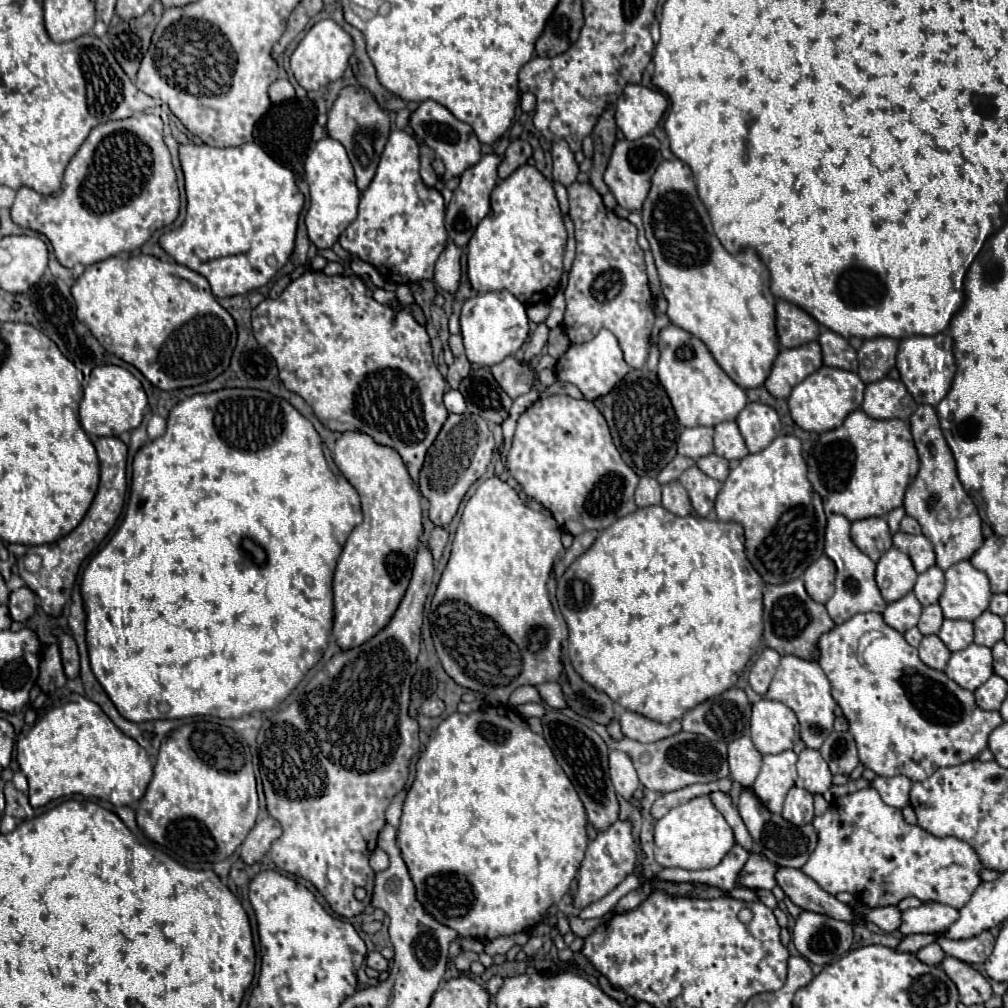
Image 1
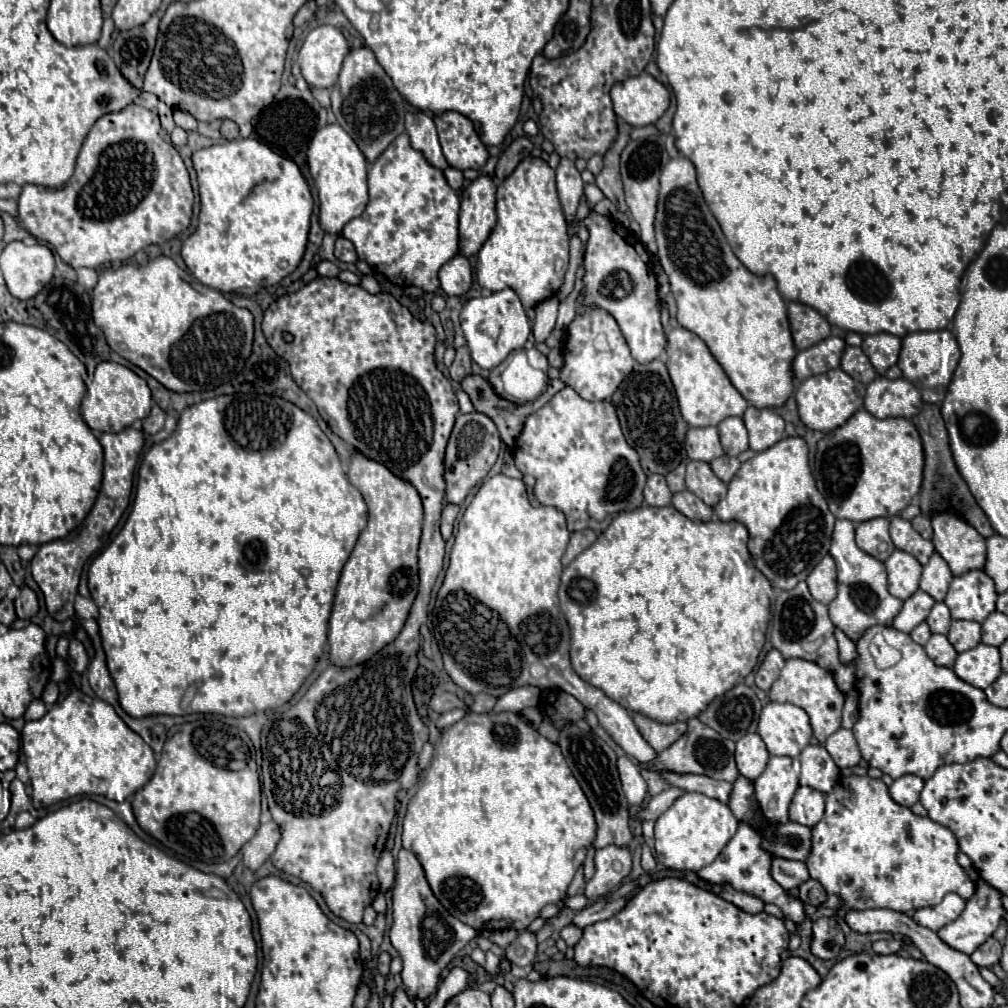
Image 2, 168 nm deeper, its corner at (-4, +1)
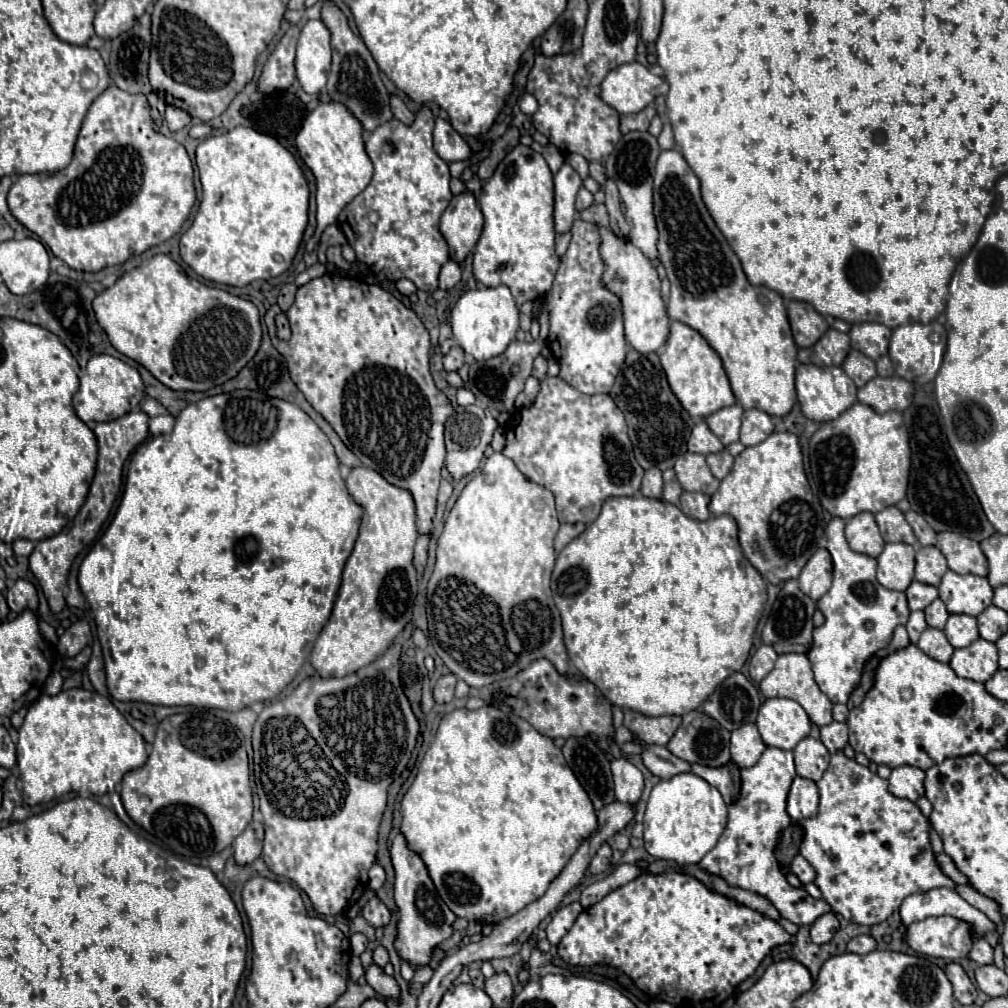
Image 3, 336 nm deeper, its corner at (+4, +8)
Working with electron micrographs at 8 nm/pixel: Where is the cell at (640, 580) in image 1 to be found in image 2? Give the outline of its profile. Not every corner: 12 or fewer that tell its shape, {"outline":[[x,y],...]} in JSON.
{"outline":[[620,513],[562,573],[574,671],[687,722],[756,665],[738,521]]}

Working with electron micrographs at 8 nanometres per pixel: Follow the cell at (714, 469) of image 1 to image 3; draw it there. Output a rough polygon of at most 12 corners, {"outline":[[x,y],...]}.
{"outline":[[724,448],[706,462],[718,480],[730,472],[734,458]]}

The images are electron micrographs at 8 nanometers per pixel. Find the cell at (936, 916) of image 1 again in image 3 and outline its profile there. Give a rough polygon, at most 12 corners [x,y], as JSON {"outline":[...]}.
{"outline":[[950,888],[912,894],[900,906],[906,926],[946,914],[970,922],[974,938],[996,928]]}

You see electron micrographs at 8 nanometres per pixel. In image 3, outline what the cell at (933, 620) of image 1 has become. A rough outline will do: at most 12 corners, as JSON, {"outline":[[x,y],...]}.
{"outline":[[940,598],[926,610],[926,622],[932,628],[944,628],[948,610]]}

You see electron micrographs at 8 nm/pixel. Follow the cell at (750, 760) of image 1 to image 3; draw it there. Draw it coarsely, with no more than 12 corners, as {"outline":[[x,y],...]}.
{"outline":[[756,724],[732,732],[730,754],[740,768],[754,766],[766,744]]}

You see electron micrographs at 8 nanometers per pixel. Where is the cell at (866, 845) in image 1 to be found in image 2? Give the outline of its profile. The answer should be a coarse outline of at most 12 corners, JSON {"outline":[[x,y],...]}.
{"outline":[[840,777],[806,865],[838,917],[976,887],[954,833]]}

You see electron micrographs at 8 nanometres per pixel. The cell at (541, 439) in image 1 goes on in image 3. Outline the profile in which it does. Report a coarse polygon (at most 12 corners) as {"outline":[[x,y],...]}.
{"outline":[[546,376],[506,426],[516,468],[590,526],[636,496],[638,466],[608,394]]}

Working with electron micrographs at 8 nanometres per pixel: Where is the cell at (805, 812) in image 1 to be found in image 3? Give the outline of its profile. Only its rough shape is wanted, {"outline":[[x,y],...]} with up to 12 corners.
{"outline":[[796,776],[788,816],[798,822],[818,812],[818,788]]}

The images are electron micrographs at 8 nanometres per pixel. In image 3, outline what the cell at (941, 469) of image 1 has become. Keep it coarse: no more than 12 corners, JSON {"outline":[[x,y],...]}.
{"outline":[[938,532],[938,550],[958,574],[986,576],[986,556],[972,538]]}

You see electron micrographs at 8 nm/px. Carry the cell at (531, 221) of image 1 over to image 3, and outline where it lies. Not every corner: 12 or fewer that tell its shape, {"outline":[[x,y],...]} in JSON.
{"outline":[[522,144],[484,182],[474,278],[546,296],[552,172]]}

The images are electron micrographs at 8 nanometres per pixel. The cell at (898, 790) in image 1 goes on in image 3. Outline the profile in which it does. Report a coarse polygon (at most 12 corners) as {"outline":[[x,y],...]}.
{"outline":[[892,770],[888,788],[894,796],[916,802],[924,794],[922,770]]}

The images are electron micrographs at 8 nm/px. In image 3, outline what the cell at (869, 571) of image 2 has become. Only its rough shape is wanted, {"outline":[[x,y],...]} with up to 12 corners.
{"outline":[[844,520],[826,526],[832,588],[808,658],[820,690],[846,702],[864,662],[892,640],[906,594],[876,580]]}

